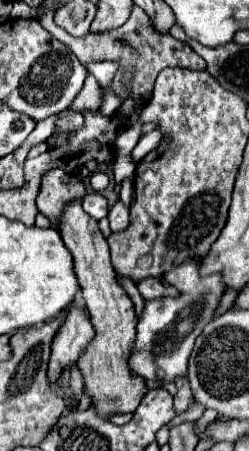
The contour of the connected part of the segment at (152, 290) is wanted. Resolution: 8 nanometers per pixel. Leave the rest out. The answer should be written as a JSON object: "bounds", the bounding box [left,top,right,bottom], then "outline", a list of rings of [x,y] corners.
{"bounds":[137,277,177,299],"outline":[[[153,277],[143,279],[141,285],[137,285],[137,287],[139,287],[143,299],[159,299],[159,297],[167,297],[167,295],[171,295],[171,297],[177,295],[177,291],[173,287],[167,287],[161,283],[161,279],[153,279]]]}

